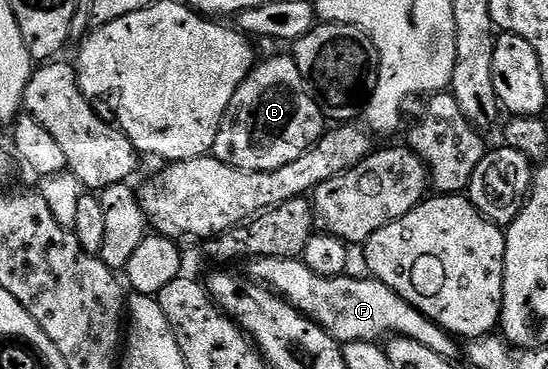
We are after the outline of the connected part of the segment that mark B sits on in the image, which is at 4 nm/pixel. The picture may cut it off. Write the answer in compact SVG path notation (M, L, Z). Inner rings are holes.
M287 53L280 54L277 58L268 58L257 61L252 67L252 71L246 76L246 80L242 80L242 84L238 88L238 92L234 92L234 100L230 100L230 104L224 113L224 119L220 121L218 128L218 136L212 145L211 157L222 160L222 164L230 164L239 170L253 170L254 172L266 172L267 170L277 170L286 164L294 164L294 160L298 160L298 156L305 154L311 146L316 145L316 141L320 139L326 132L326 119L323 112L318 108L316 99L311 90L309 90L306 80L302 80L302 72L298 72L298 64Z

